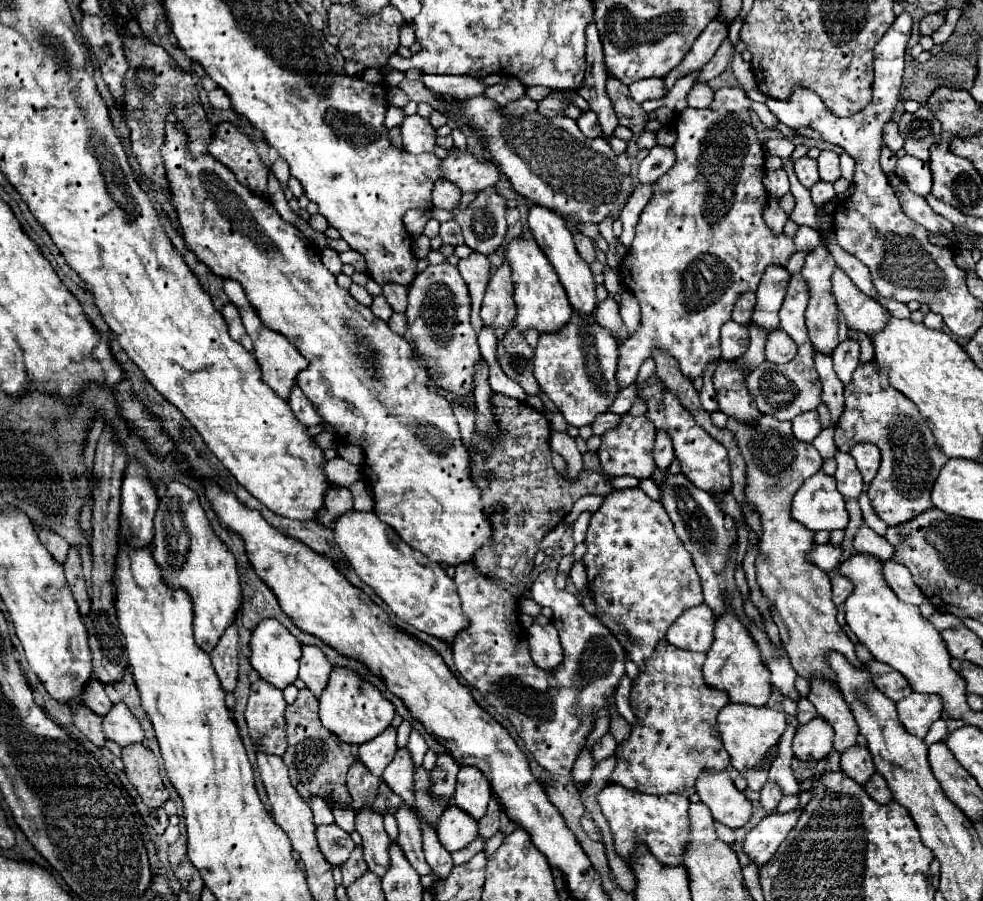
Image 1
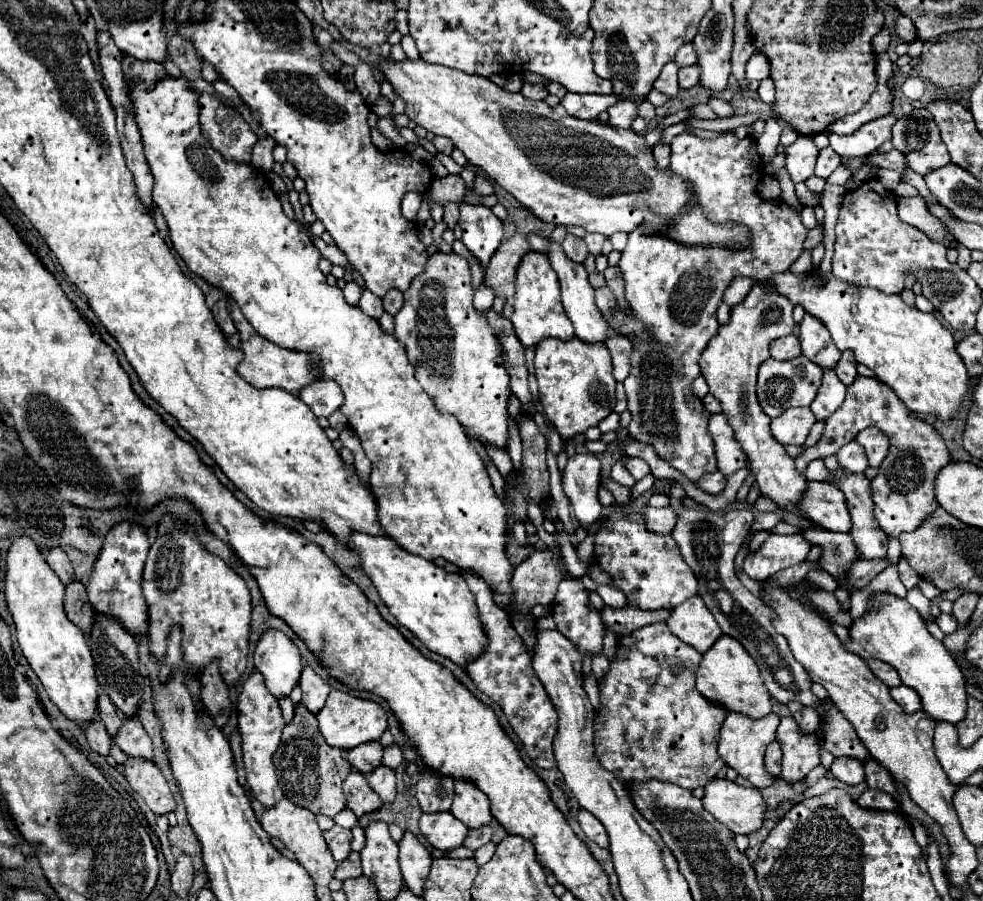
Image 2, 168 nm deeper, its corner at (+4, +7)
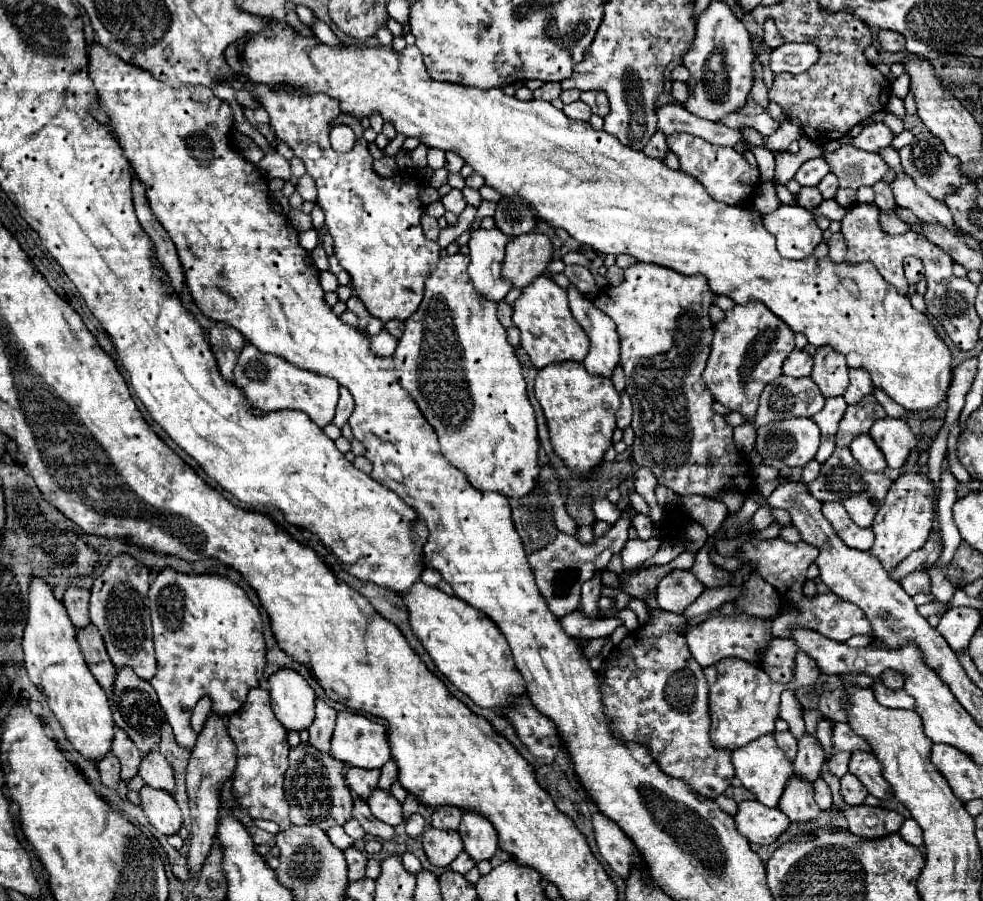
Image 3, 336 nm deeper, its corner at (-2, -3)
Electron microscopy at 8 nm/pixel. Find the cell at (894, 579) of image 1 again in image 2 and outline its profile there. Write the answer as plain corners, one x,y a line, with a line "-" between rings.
830,455
824,459
826,469
834,475
834,485
844,493
850,517
852,517
852,539
858,545
858,553
862,559
882,559
886,555
888,549
888,539
884,535
884,531
880,531
876,519
874,519
874,511
872,511
872,491
870,491
870,479
860,473
860,475
844,475
844,471
840,471
840,463
836,459
836,455

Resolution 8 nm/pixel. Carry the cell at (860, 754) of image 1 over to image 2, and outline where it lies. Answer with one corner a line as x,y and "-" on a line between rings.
838,757
830,767
832,775
846,785
858,785
864,781
864,765
852,757

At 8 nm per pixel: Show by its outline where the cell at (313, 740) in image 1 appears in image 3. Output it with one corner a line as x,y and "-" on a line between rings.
300,743
290,749
290,765
284,775
284,791
290,803
290,821
294,825
318,825
328,831
334,825
344,825
352,819
352,791
346,785
344,763
336,761
326,751
314,749
310,743

